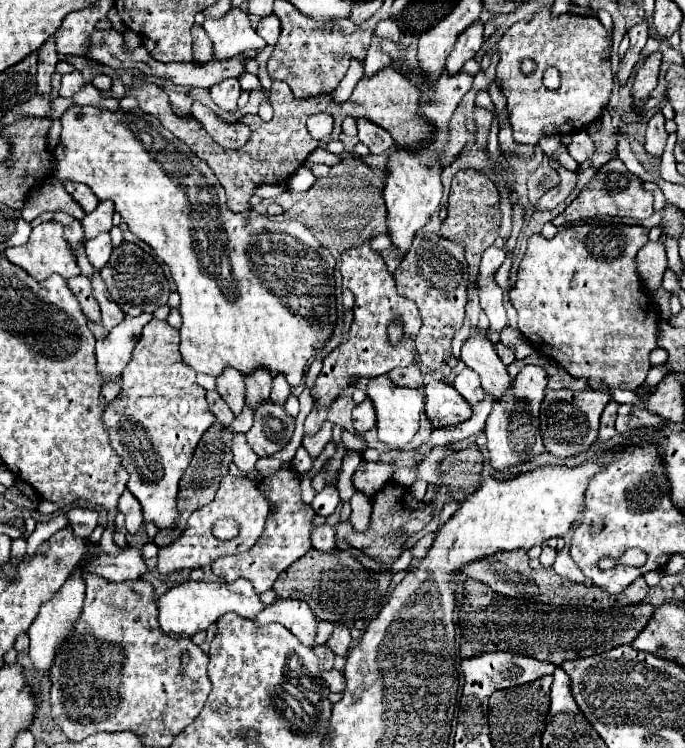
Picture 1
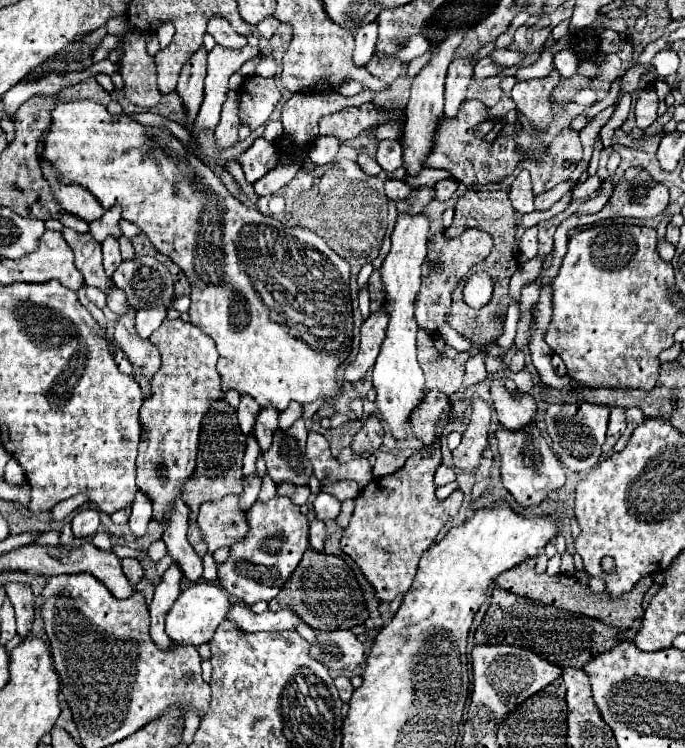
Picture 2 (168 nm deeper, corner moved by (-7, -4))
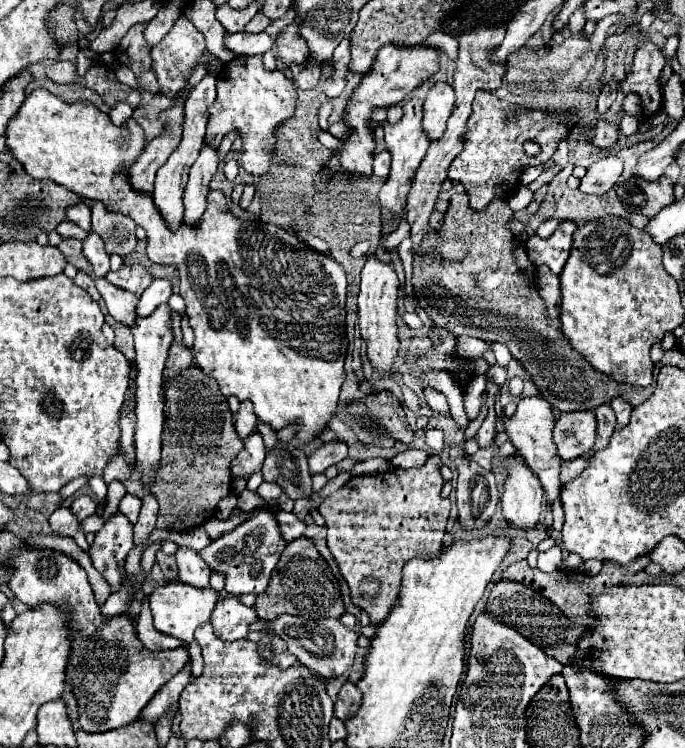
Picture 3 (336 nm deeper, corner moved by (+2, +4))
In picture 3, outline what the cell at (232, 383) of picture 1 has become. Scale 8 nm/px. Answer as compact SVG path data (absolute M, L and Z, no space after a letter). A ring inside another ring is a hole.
M240 403L238 413L234 415L234 427L242 439L246 439L256 429L256 415L252 411L252 403Z

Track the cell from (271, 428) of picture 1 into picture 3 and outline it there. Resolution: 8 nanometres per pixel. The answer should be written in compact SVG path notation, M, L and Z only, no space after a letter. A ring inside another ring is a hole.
M276 441L272 449L266 451L262 465L264 481L278 483L290 499L308 497L312 493L308 457L300 447L288 441Z

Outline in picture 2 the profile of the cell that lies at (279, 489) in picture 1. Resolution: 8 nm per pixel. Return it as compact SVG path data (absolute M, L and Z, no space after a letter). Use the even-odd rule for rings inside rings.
M273 497L267 503L255 503L247 511L249 531L243 541L231 545L227 561L219 565L219 583L239 601L253 605L257 601L271 601L295 571L303 553L309 549L309 523L289 497Z

